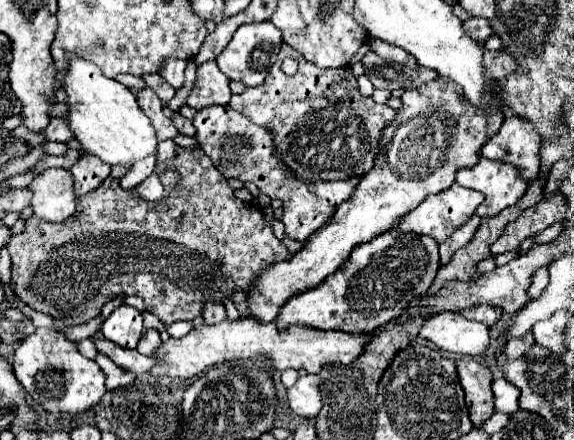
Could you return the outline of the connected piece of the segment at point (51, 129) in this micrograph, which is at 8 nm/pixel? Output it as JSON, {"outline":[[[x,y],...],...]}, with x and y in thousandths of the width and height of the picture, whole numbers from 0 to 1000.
{"outline":[[[91,270],[77,293],[77,307],[84,320],[105,320],[105,325],[115,325],[125,316],[125,298],[118,298],[115,270]]]}

